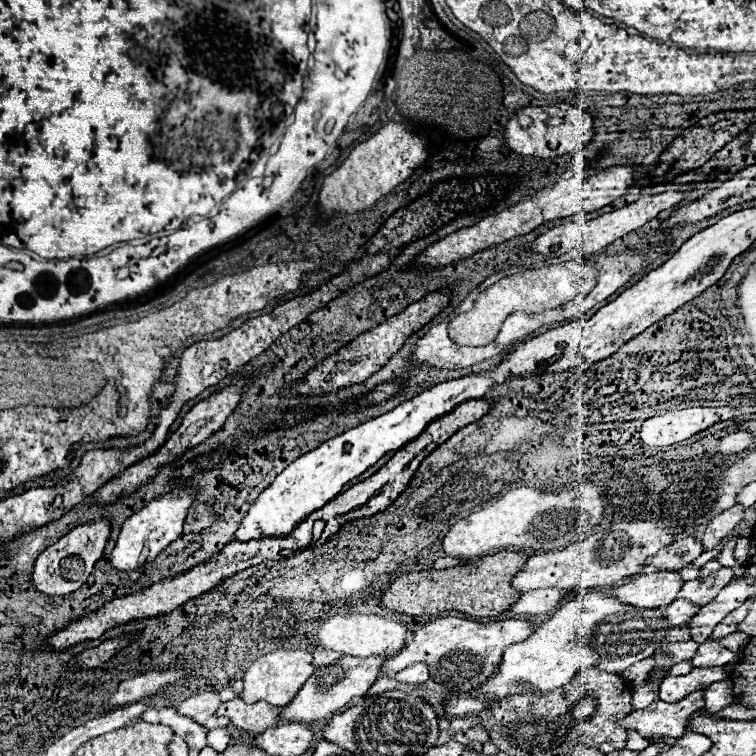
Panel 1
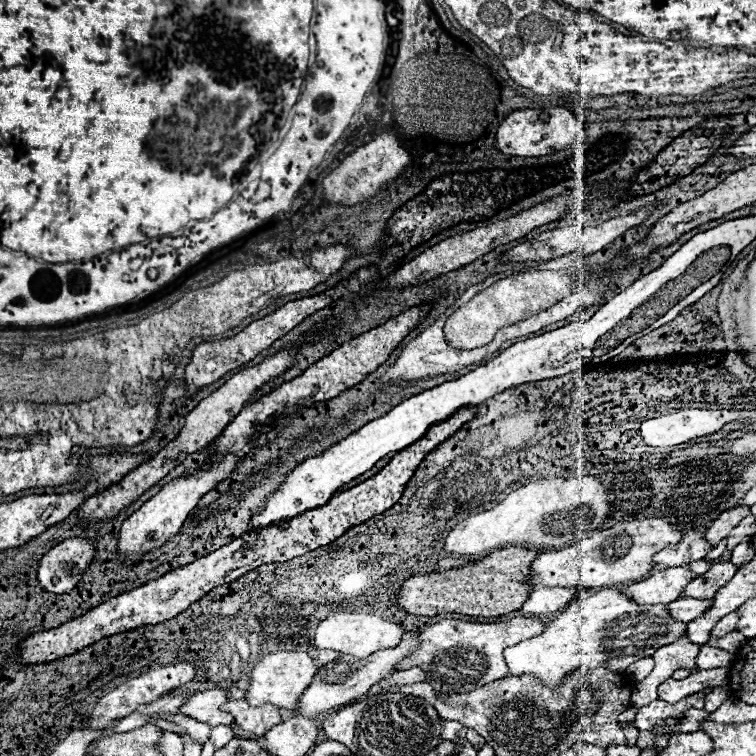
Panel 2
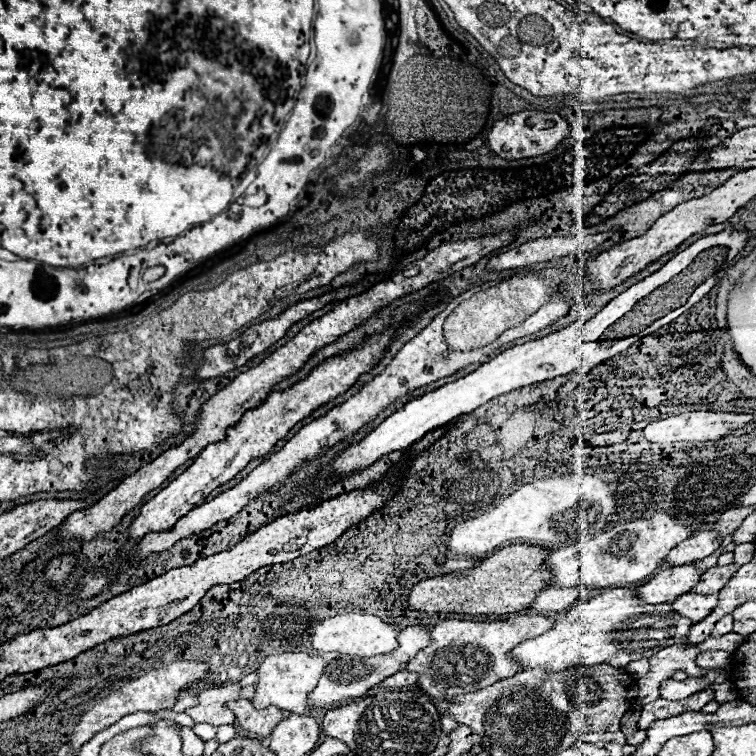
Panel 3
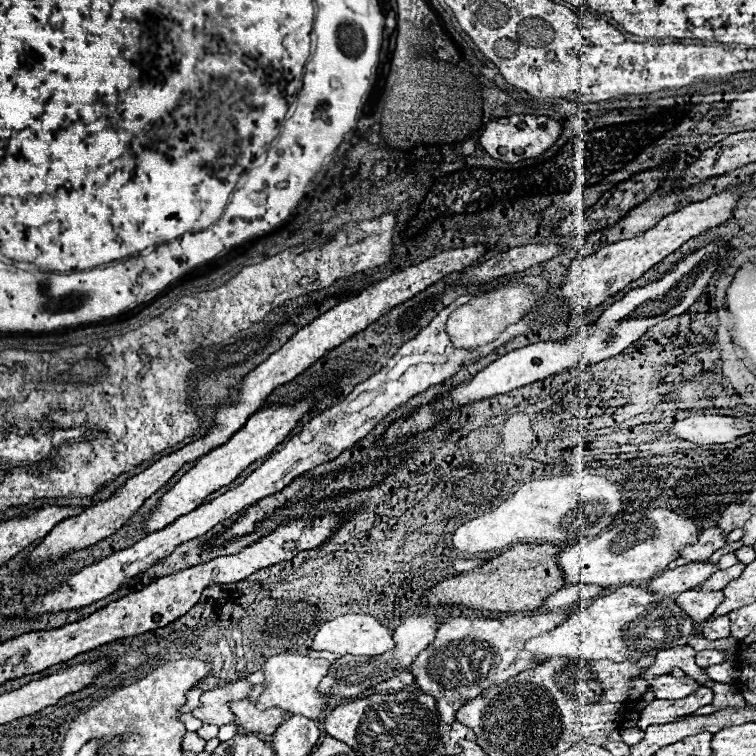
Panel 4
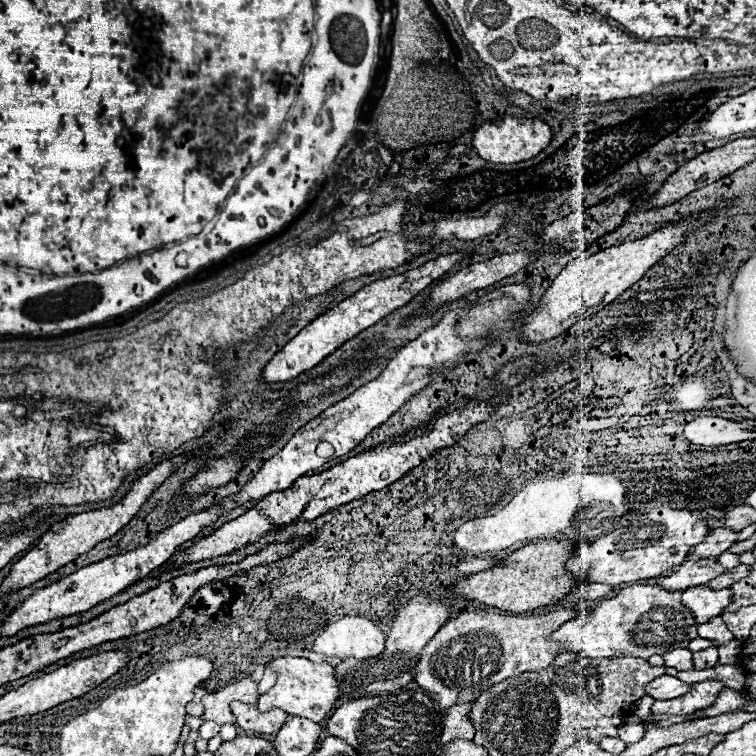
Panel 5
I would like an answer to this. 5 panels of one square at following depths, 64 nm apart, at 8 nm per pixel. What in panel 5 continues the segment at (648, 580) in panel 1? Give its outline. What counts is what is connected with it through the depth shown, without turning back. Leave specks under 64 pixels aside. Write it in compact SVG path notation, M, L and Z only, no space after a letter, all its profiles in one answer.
M702 558L702 560L686 560L678 566L676 572L664 576L658 584L664 590L688 590L692 586L700 586L722 574L726 568L718 564L716 558Z

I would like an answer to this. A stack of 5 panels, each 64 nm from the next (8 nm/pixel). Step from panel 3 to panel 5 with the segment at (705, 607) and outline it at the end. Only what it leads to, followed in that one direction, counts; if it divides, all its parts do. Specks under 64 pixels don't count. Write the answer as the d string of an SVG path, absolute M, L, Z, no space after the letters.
M694 586L682 592L682 602L688 606L698 624L704 624L722 614L730 604L730 590L708 590L706 586Z

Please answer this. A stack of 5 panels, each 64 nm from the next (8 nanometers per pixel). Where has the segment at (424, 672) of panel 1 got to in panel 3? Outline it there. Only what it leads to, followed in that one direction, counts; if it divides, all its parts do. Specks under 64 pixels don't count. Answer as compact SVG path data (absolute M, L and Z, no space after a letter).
M402 670L402 672L396 672L394 676L386 678L380 686L384 686L384 688L410 688L410 686L414 686L418 682L418 678L420 676L416 672Z

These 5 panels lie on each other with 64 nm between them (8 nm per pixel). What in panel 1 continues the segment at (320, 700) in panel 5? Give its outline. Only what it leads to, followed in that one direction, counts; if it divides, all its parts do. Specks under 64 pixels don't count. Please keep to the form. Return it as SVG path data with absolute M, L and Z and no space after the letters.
M274 650L258 660L244 672L244 690L242 690L242 700L252 704L252 702L270 702L272 706L286 706L298 690L304 686L304 682L312 676L314 666L312 666L312 654L304 650Z

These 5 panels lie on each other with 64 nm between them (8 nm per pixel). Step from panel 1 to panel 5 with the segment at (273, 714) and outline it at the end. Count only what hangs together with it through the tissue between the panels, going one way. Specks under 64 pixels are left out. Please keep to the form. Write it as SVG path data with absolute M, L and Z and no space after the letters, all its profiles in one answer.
M232 702L230 704L234 716L238 718L238 726L246 732L260 732L260 734L276 734L280 726L288 720L288 714L280 708L272 708L268 712L260 712L256 704L244 704L244 702Z

